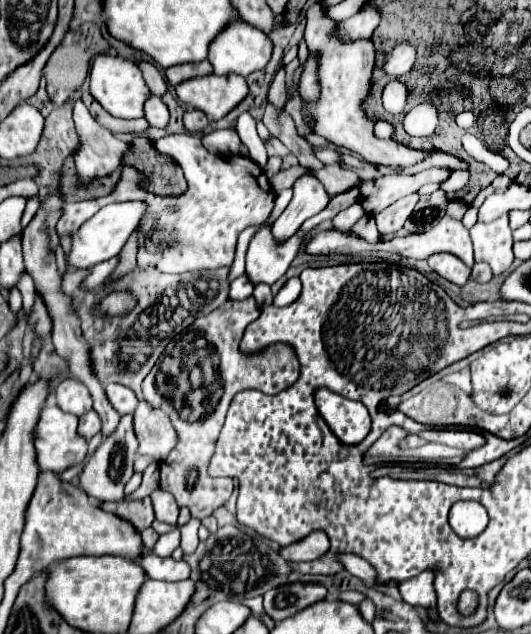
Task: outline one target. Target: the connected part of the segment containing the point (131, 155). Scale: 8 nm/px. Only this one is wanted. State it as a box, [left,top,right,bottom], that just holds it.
[123,137,187,195]

